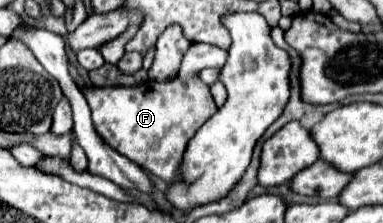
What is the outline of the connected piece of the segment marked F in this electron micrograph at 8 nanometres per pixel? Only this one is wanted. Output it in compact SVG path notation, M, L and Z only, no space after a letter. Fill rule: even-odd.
M197 42L187 50L177 78L167 82L145 82L139 86L87 88L73 64L69 66L69 72L87 98L95 130L101 134L101 138L135 164L147 168L161 180L171 182L177 176L177 168L187 142L217 110L213 96L209 94L209 86L199 82L197 72L208 67L223 68L227 56L228 51L219 46Z

